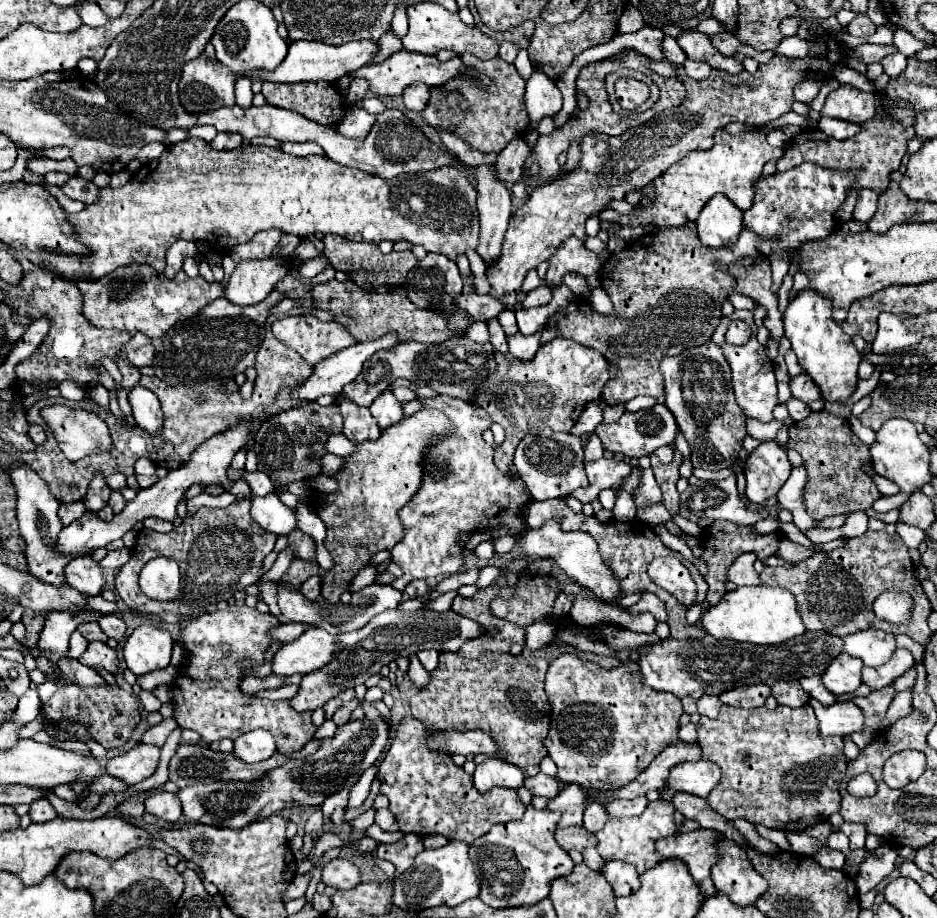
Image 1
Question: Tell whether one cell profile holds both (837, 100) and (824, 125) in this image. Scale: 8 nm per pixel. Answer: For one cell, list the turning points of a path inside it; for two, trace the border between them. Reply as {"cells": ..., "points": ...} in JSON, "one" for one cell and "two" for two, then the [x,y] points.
{"cells":"two","points":[[822,117],[828,116],[829,118],[846,120],[847,122],[852,122],[853,124],[860,125]]}

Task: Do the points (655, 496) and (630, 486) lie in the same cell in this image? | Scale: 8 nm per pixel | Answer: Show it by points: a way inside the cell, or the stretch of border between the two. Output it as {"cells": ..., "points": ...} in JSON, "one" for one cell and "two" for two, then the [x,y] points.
{"cells":"two","points":[[634,496],[635,492],[637,491],[637,488],[639,488],[639,478],[641,478],[642,469]]}

